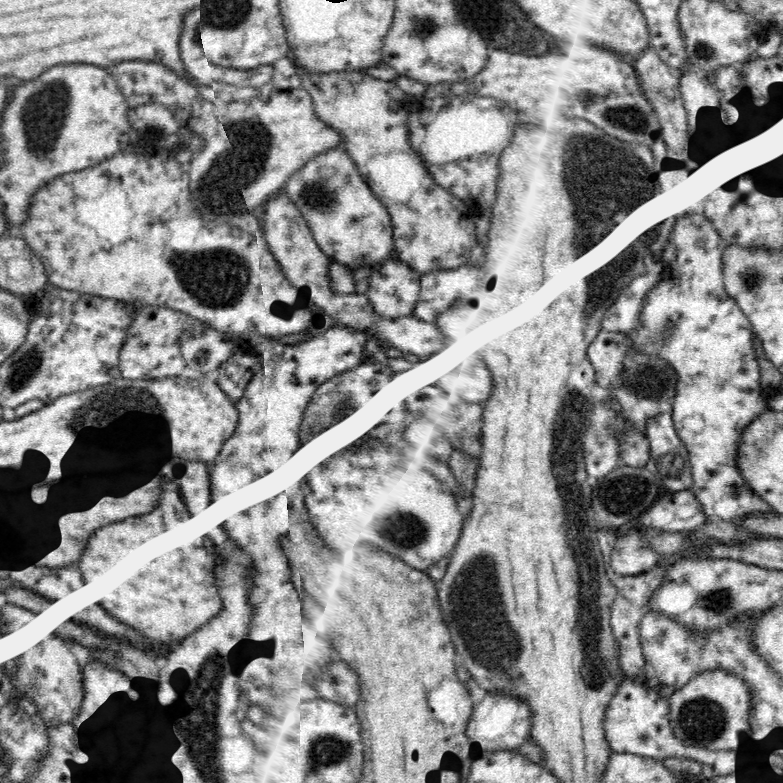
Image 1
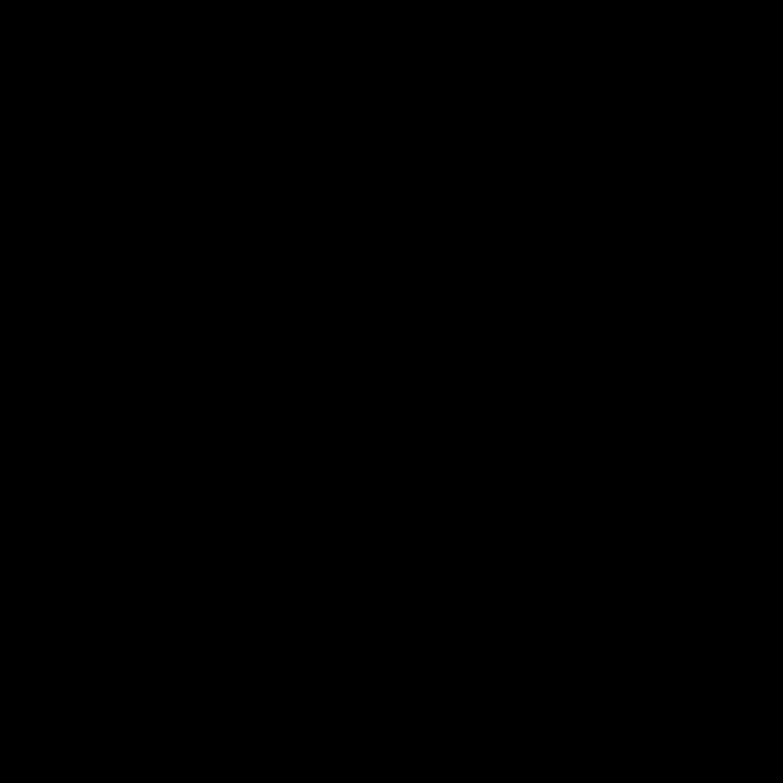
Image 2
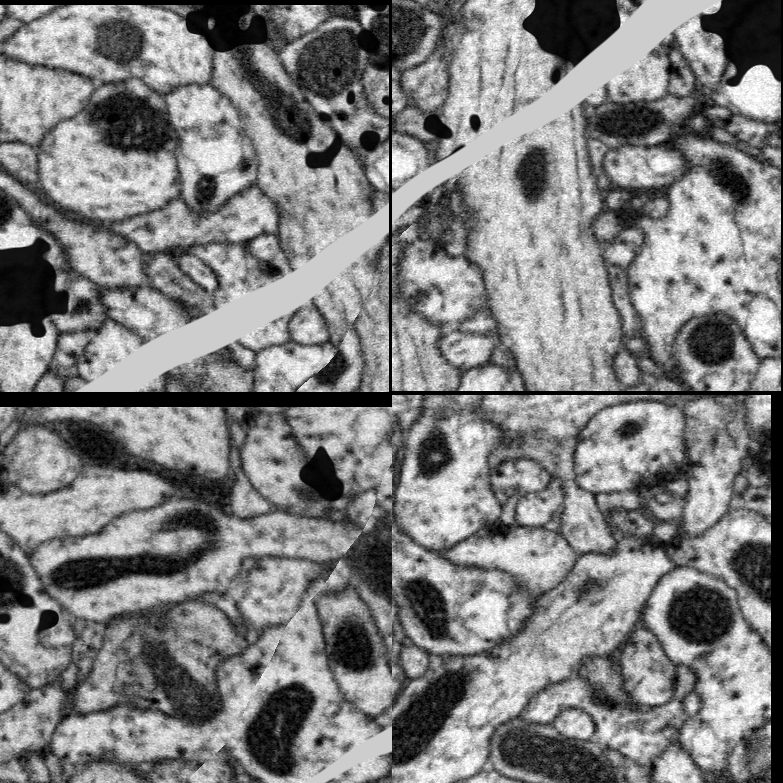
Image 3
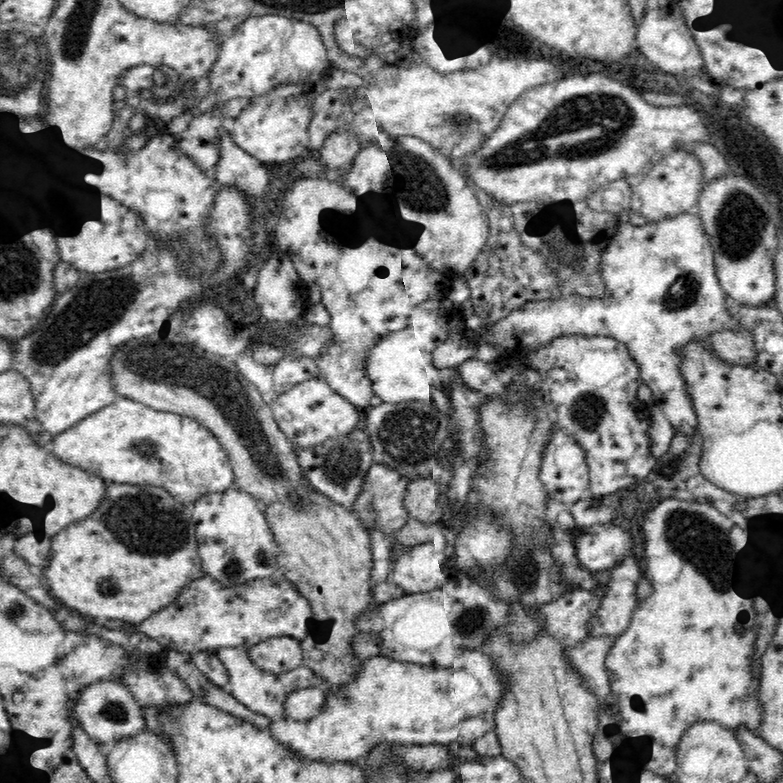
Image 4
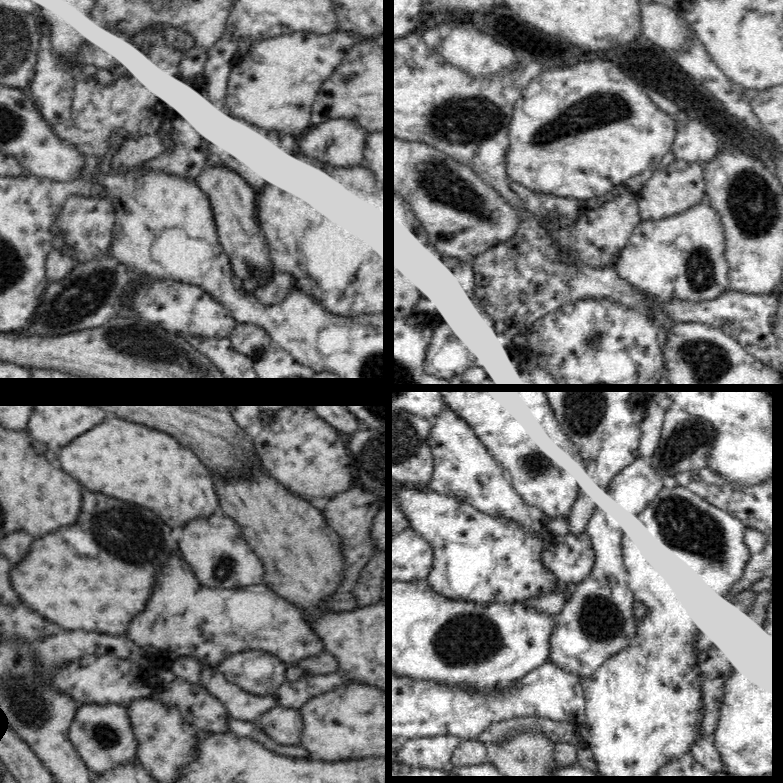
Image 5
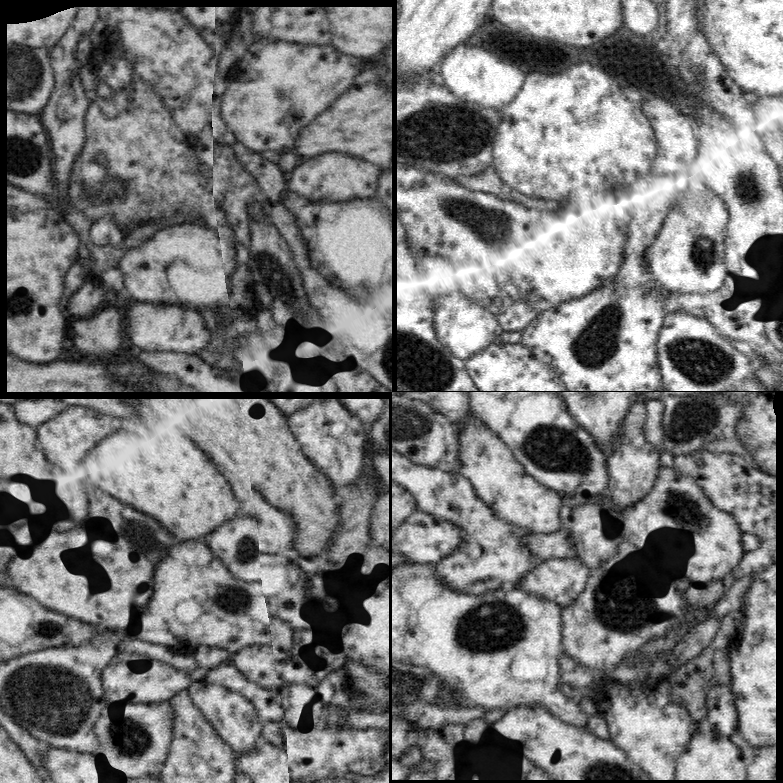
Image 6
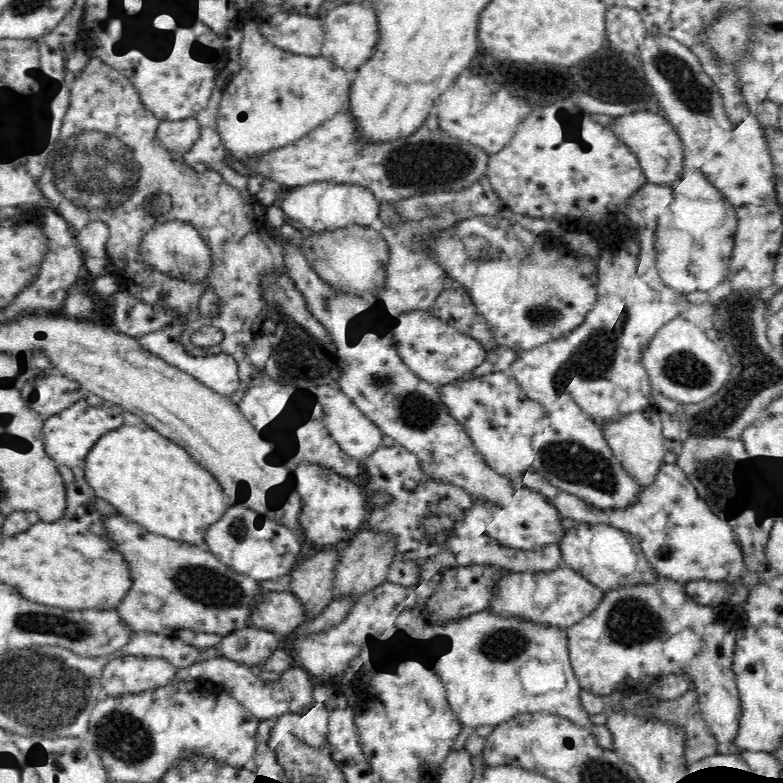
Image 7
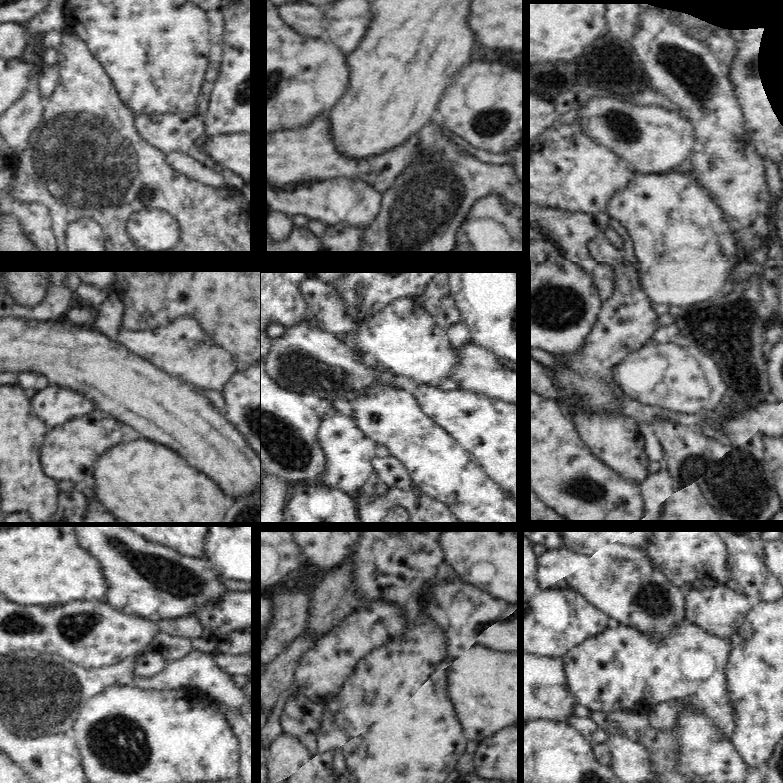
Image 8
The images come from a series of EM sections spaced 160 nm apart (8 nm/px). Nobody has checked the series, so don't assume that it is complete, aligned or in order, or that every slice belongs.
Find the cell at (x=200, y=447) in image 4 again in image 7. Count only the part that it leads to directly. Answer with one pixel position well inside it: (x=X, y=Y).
(x=155, y=482)

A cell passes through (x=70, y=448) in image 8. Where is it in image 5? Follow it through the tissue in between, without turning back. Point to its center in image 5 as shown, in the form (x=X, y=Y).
(x=58, y=420)

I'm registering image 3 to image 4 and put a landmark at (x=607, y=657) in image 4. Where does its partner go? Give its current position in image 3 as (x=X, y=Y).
(x=620, y=273)

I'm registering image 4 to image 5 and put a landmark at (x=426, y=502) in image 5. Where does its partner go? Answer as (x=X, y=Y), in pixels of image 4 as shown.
(x=443, y=493)

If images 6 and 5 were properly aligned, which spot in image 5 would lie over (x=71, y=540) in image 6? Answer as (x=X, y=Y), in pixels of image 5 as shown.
(x=57, y=540)

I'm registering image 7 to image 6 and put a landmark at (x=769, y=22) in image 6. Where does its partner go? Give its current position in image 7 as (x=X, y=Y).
(x=763, y=47)

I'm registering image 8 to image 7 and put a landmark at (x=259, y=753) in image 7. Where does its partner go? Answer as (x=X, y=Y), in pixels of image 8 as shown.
(x=246, y=753)

